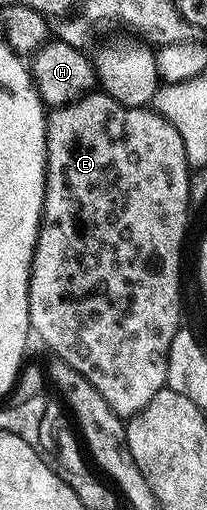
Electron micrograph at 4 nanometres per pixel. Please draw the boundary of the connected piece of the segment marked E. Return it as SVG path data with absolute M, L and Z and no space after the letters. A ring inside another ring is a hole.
M92 91L71 105L51 109L47 118L47 190L43 196L43 220L39 222L39 238L31 260L29 283L29 315L34 336L39 336L55 352L58 360L69 363L85 377L109 403L118 417L124 419L139 413L157 391L167 383L167 356L173 335L181 327L179 321L179 256L183 253L183 236L187 233L189 166L181 135L154 108L129 107L113 100L102 91Z

